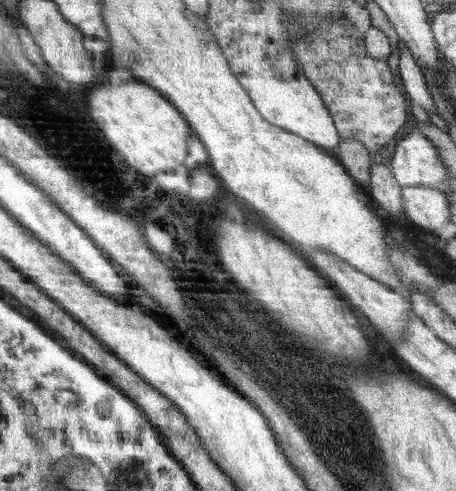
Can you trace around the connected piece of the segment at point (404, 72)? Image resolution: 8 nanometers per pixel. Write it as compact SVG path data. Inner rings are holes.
M402 39L398 41L398 49L400 55L398 68L401 77L404 78L404 87L408 90L408 96L427 112L435 113L434 101L432 101L432 96L430 96L426 88L421 68L418 66L406 42Z

